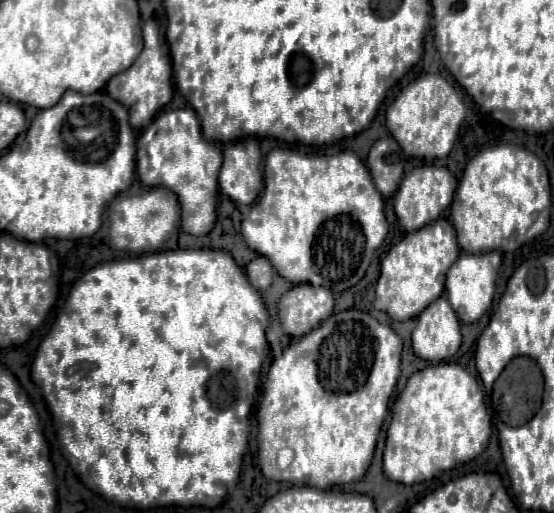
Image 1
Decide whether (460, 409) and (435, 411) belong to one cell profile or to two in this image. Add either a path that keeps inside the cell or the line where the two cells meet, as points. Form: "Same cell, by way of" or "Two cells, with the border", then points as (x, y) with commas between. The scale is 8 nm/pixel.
Same cell, by way of (456, 415)

